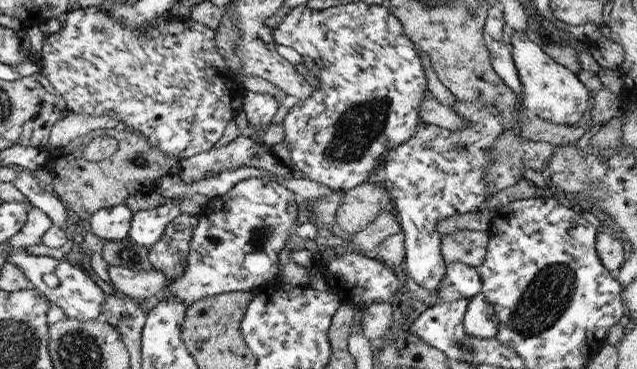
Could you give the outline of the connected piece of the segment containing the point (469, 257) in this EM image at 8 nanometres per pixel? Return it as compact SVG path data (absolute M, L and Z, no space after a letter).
M456 231L442 235L441 255L446 266L456 262L480 267L485 264L489 234L482 231Z

